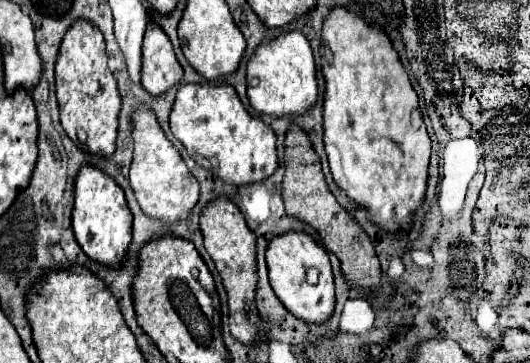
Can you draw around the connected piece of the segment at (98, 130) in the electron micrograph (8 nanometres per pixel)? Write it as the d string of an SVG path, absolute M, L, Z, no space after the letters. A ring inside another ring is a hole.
M78 18L66 30L56 56L56 98L60 122L66 134L82 146L84 152L112 156L116 150L120 94L116 78L108 70L108 56L102 32L88 20Z

